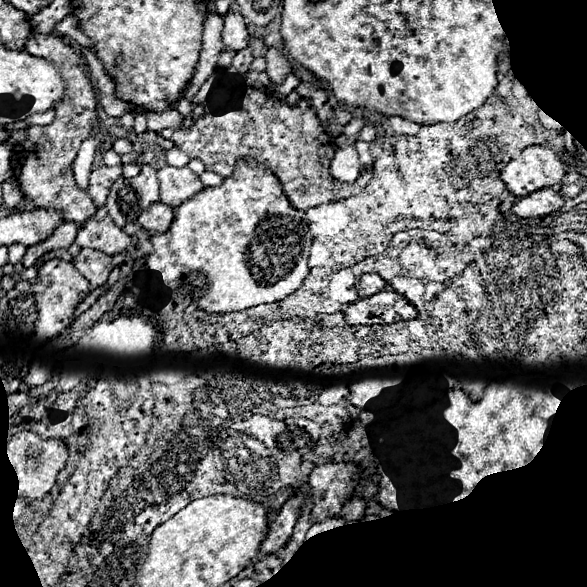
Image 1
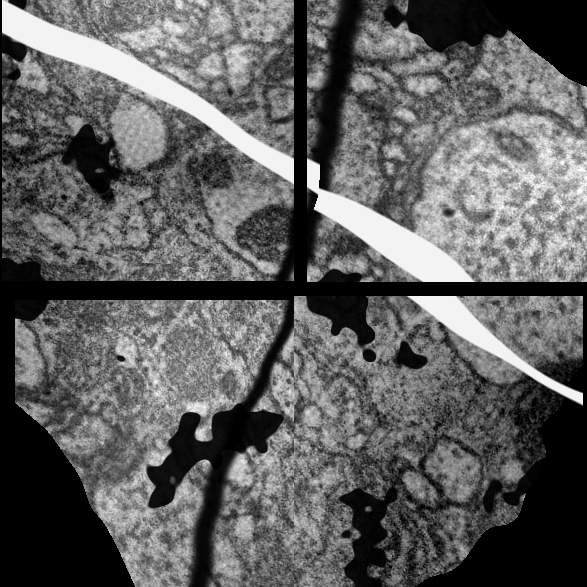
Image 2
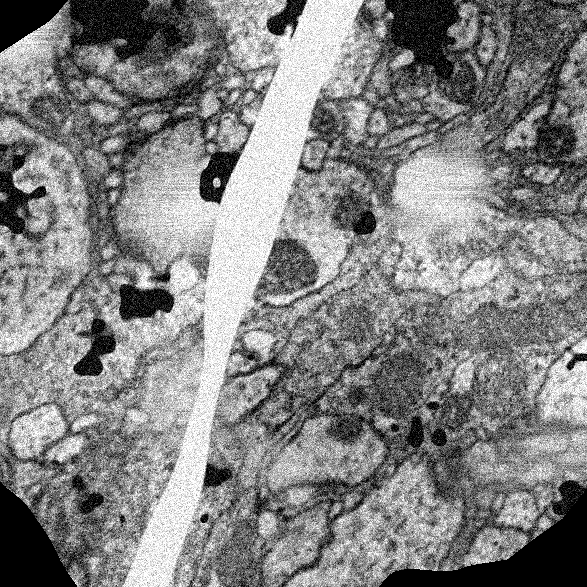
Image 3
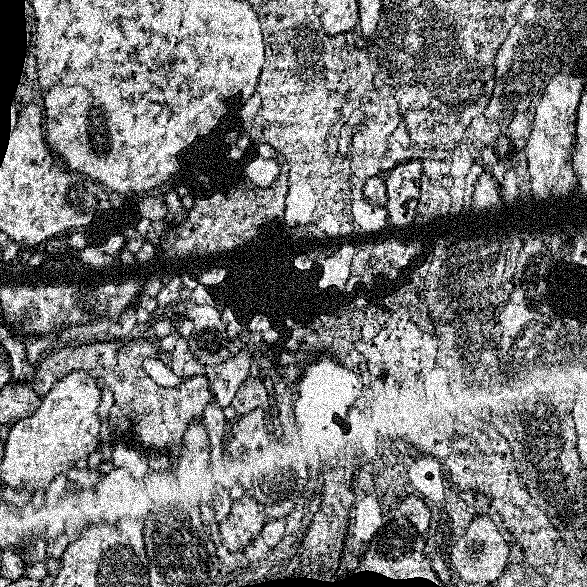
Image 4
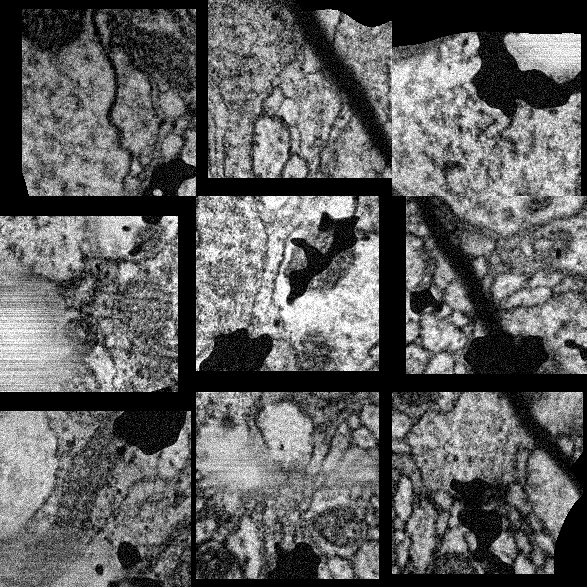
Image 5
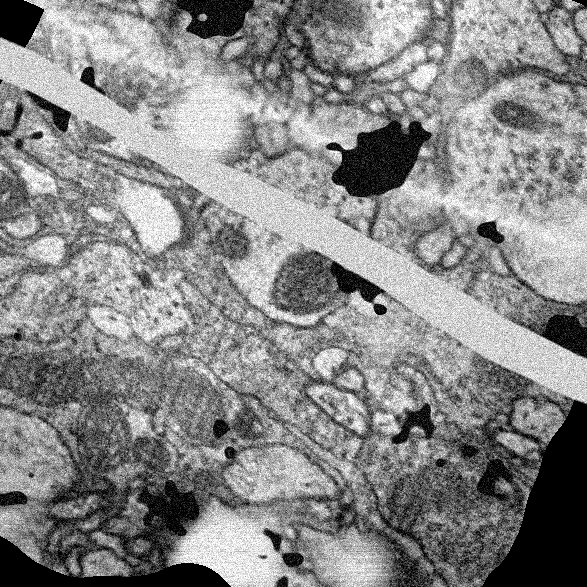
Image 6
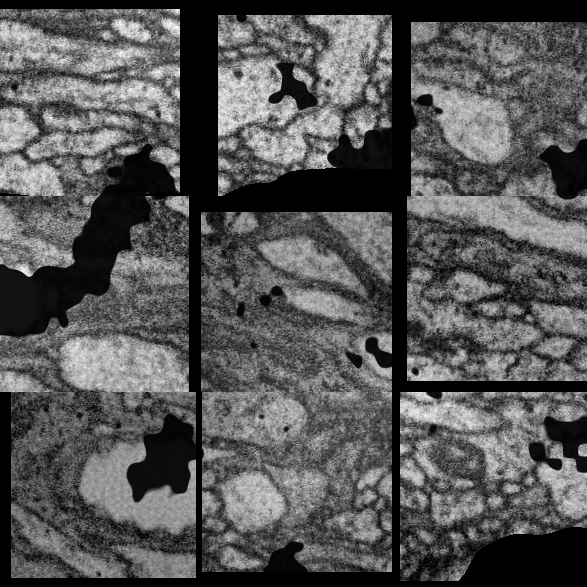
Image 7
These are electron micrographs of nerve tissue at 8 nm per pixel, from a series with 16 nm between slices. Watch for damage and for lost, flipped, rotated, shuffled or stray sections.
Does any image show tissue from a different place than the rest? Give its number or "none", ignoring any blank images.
7

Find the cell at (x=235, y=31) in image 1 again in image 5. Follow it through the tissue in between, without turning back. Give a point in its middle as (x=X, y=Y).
(x=503, y=285)

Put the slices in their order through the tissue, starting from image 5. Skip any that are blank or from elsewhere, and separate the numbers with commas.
5, 3, 2, 6, 4, 1

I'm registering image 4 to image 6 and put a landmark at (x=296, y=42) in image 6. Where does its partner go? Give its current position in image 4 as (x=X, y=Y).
(x=132, y=318)

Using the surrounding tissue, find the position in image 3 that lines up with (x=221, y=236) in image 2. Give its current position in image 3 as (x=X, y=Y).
(x=328, y=277)

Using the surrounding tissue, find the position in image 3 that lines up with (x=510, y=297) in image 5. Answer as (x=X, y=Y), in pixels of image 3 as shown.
(x=114, y=103)

